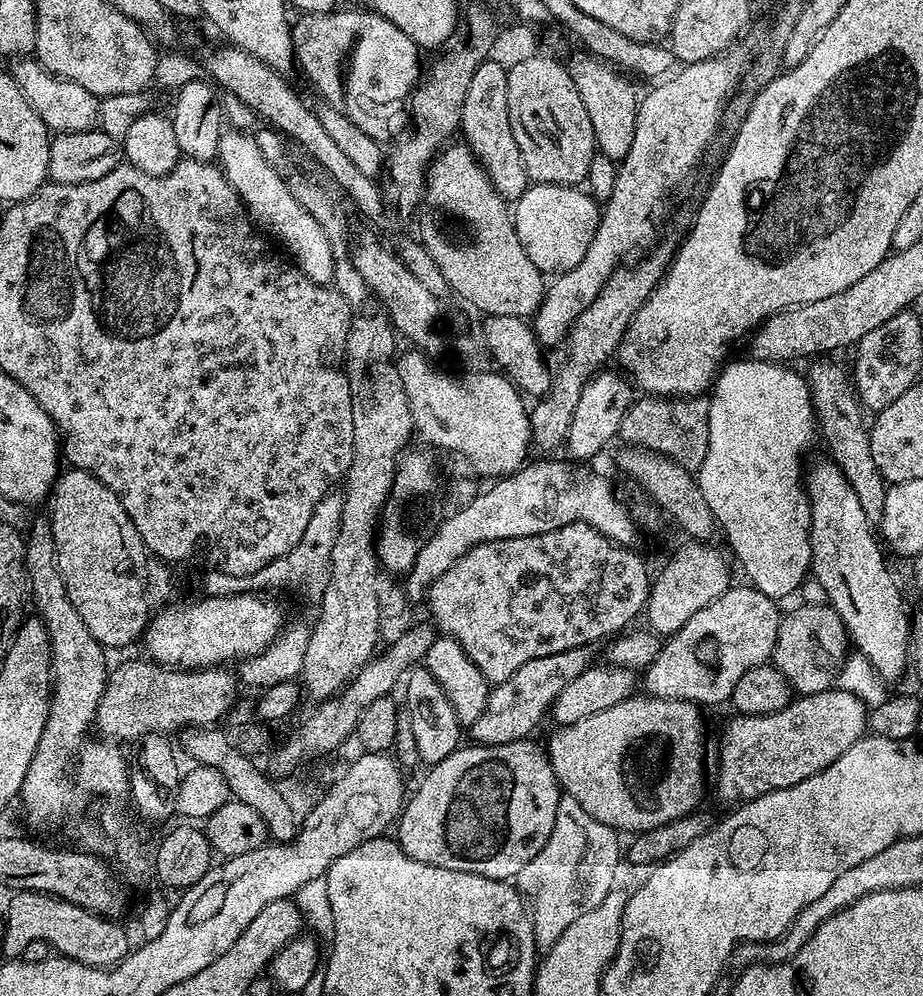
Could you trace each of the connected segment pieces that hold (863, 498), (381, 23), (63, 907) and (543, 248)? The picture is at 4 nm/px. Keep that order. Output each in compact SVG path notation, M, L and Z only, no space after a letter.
M817 359L813 363L817 364L809 372L806 372L808 391L812 398L811 411L813 413L816 412L817 418L820 419L820 432L824 435L824 444L832 451L832 456L830 456L831 463L840 467L846 482L850 482L850 486L854 490L854 494L858 496L858 503L862 506L864 513L878 514L884 505L886 481L883 474L874 466L874 456L870 454L869 429L866 427L866 420L864 424L865 413L862 411L862 405L857 397L849 373L845 369L843 372L838 365L831 364L828 360L831 359Z
M340 11L304 14L299 17L300 21L292 24L295 63L308 75L309 82L321 92L320 96L345 115L354 126L358 126L360 131L379 142L391 141L392 132L399 133L405 127L404 116L400 111L403 108L405 111L405 101L411 97L413 88L422 76L421 49L416 47L413 40L406 38L406 34L402 34L394 22L382 18L374 11Z
M20 890L8 904L8 917L4 920L5 957L23 957L29 942L44 940L61 957L76 960L91 968L111 969L120 963L130 951L128 936L115 919L99 916L97 912L74 906L65 900L58 900L42 892Z
M533 183L524 191L522 198L514 201L518 242L522 242L526 258L530 258L530 262L545 274L569 272L582 262L596 233L600 214L597 201L587 191L566 184Z

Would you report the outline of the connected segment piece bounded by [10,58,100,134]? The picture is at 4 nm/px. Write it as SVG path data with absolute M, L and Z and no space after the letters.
M20 58L11 65L10 71L18 90L30 102L30 106L42 118L42 122L53 133L91 132L97 127L100 119L100 100L86 86L64 80L47 72L35 58Z

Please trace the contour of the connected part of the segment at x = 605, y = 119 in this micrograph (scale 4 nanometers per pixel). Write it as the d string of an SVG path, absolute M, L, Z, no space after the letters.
M579 54L566 67L570 78L574 78L574 86L578 86L578 94L582 94L582 102L586 106L586 114L590 114L590 126L594 126L594 138L599 155L614 161L621 161L630 154L630 145L634 143L634 126L636 125L636 105L638 92L615 67L603 60L597 60L592 54Z

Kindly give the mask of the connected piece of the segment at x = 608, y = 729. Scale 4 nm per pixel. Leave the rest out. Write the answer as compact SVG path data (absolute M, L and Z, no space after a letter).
M633 694L627 700L618 702L618 706L610 706L607 710L602 710L598 714L590 714L590 718L582 718L582 722L574 722L557 727L556 733L552 736L552 741L546 744L548 761L552 763L552 769L556 775L556 780L560 783L561 789L567 795L578 798L582 808L598 822L616 829L617 833L637 834L648 830L654 830L663 824L674 822L684 815L695 812L701 807L700 799L704 796L704 776L700 773L700 759L704 756L704 720L700 717L701 705L691 704L688 700L671 700L670 698L658 698L647 694Z

